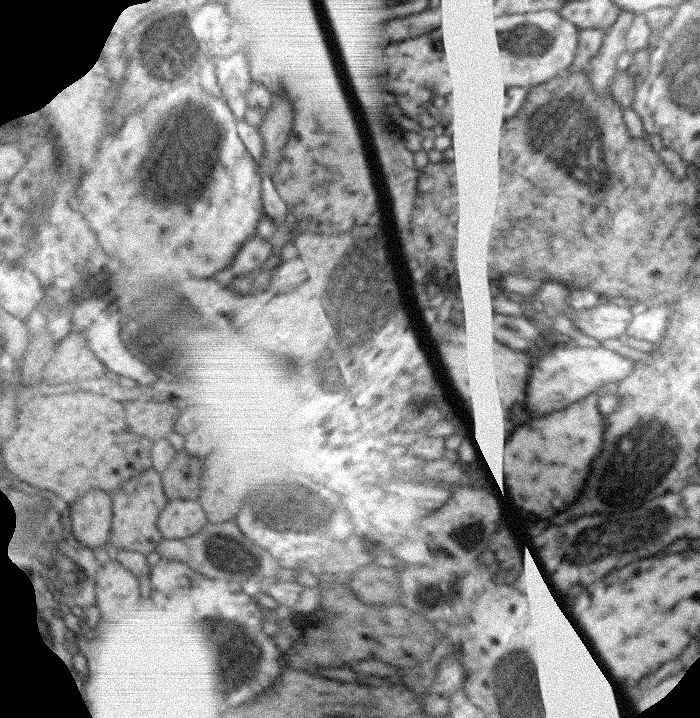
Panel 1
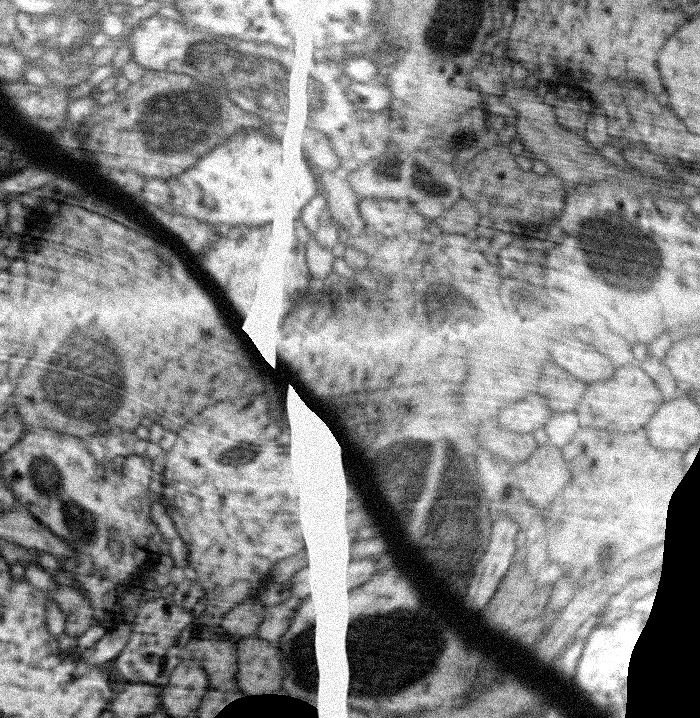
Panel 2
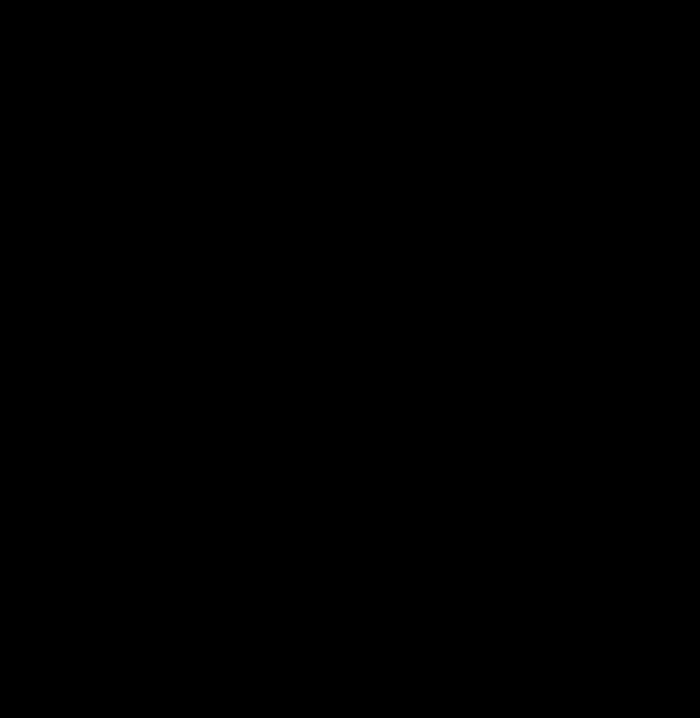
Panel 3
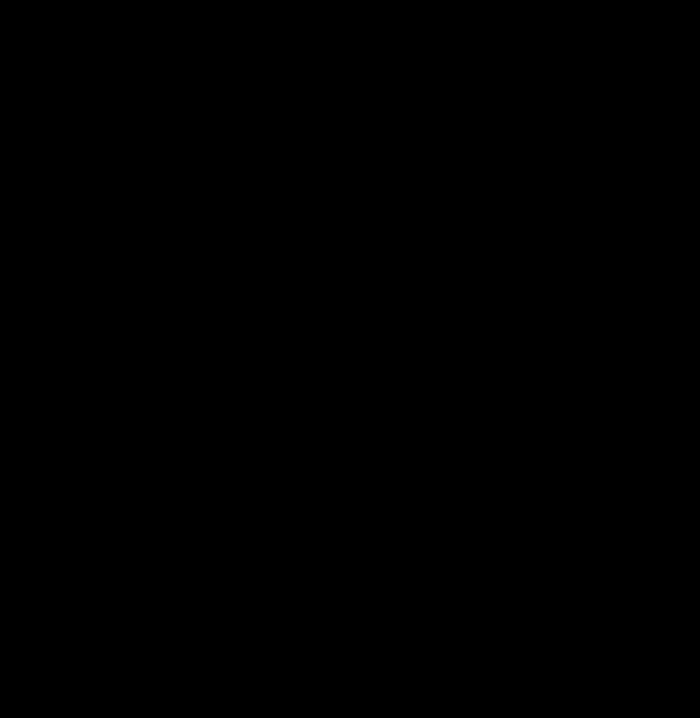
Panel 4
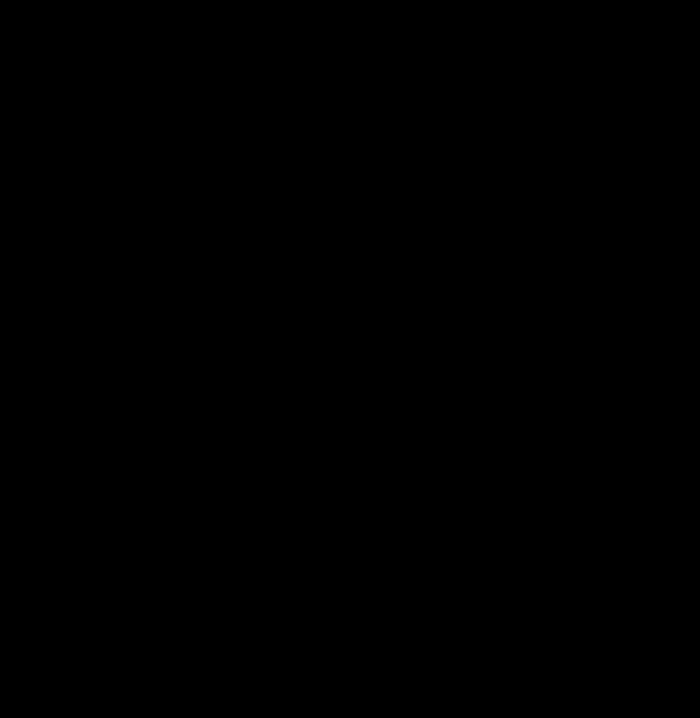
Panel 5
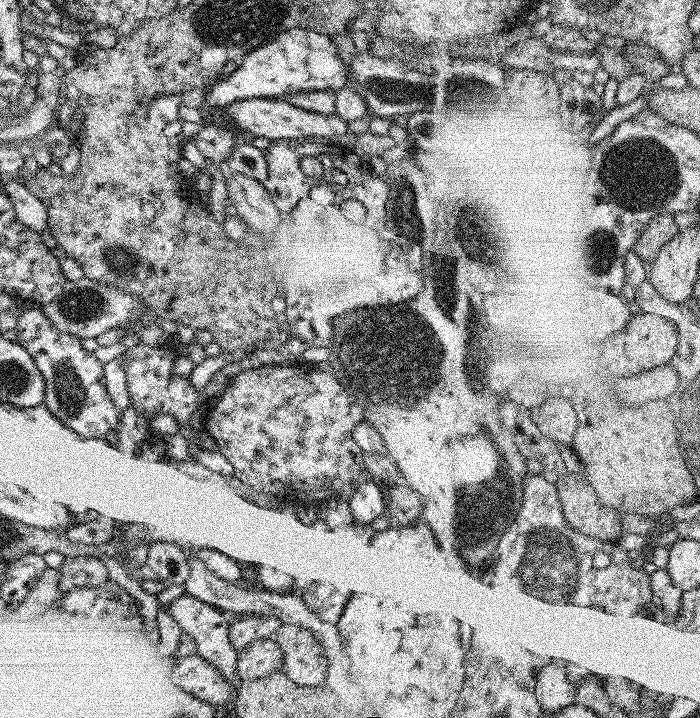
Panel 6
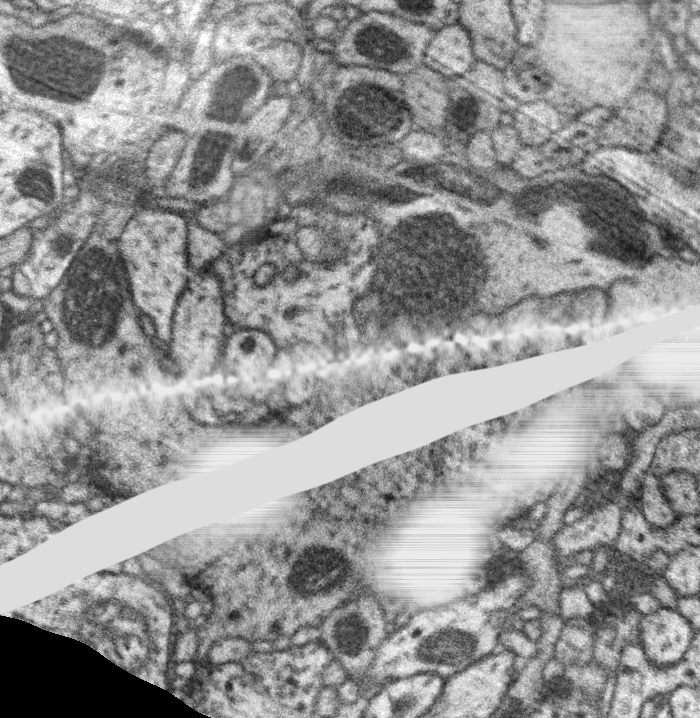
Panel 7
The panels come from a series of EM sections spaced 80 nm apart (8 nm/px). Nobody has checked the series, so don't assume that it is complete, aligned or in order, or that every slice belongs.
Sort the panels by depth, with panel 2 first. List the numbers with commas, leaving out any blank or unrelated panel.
2, 1, 7, 6

